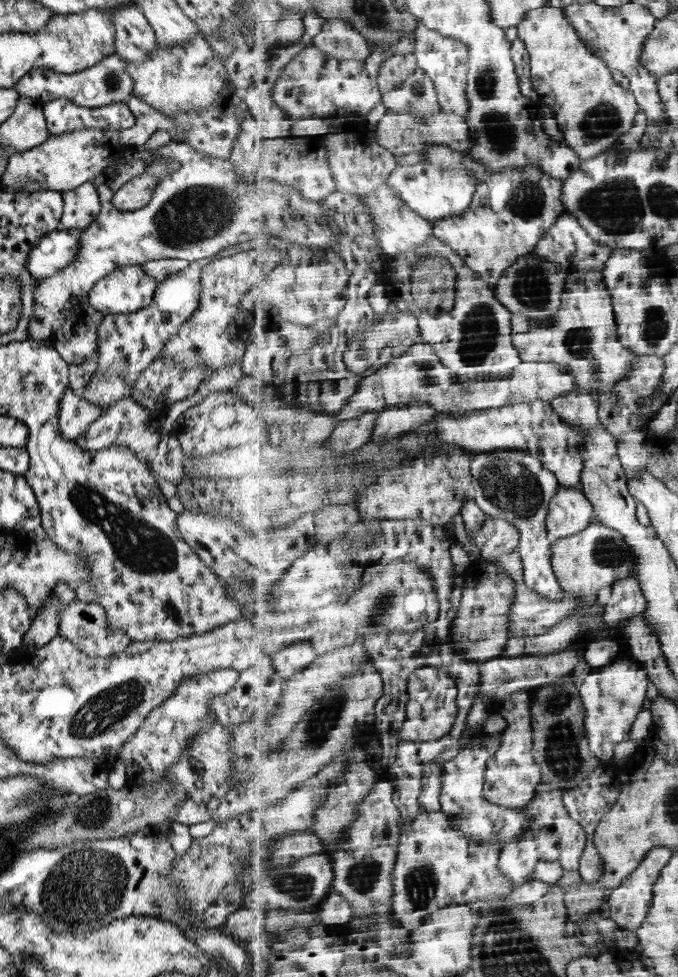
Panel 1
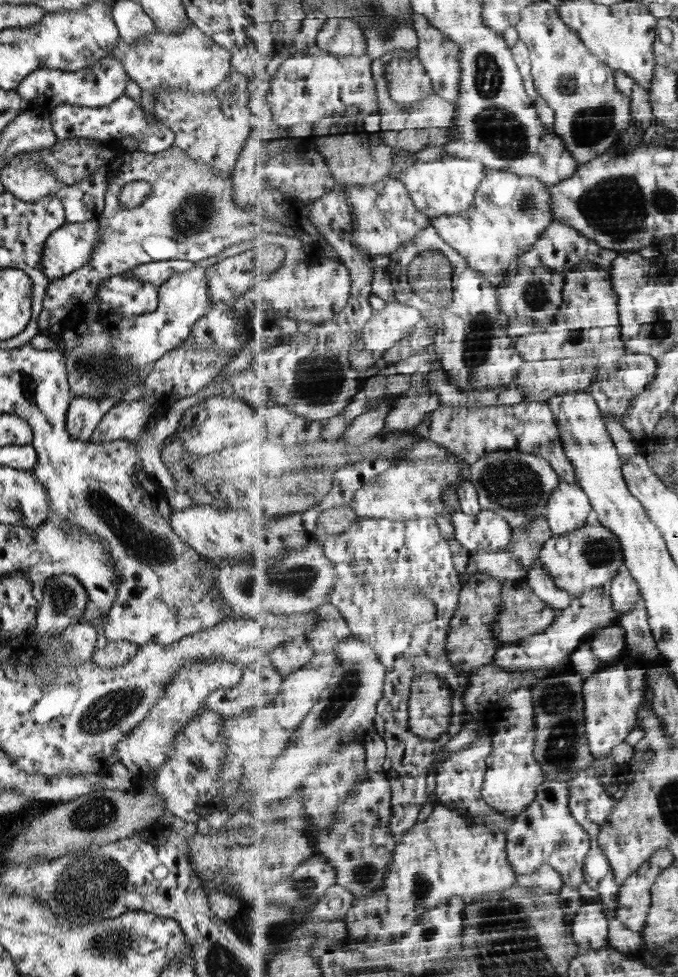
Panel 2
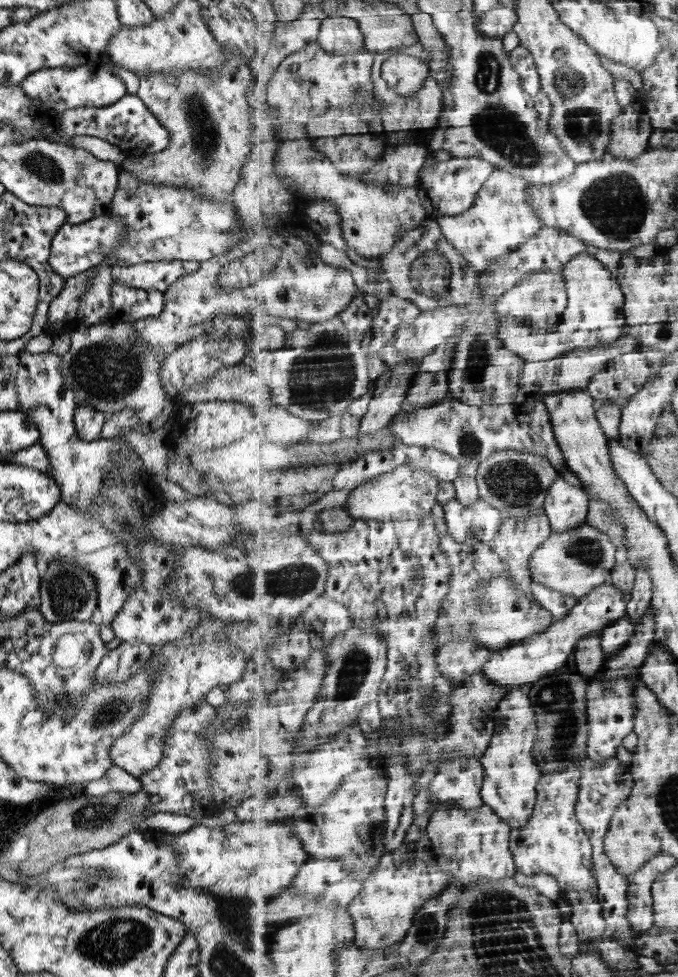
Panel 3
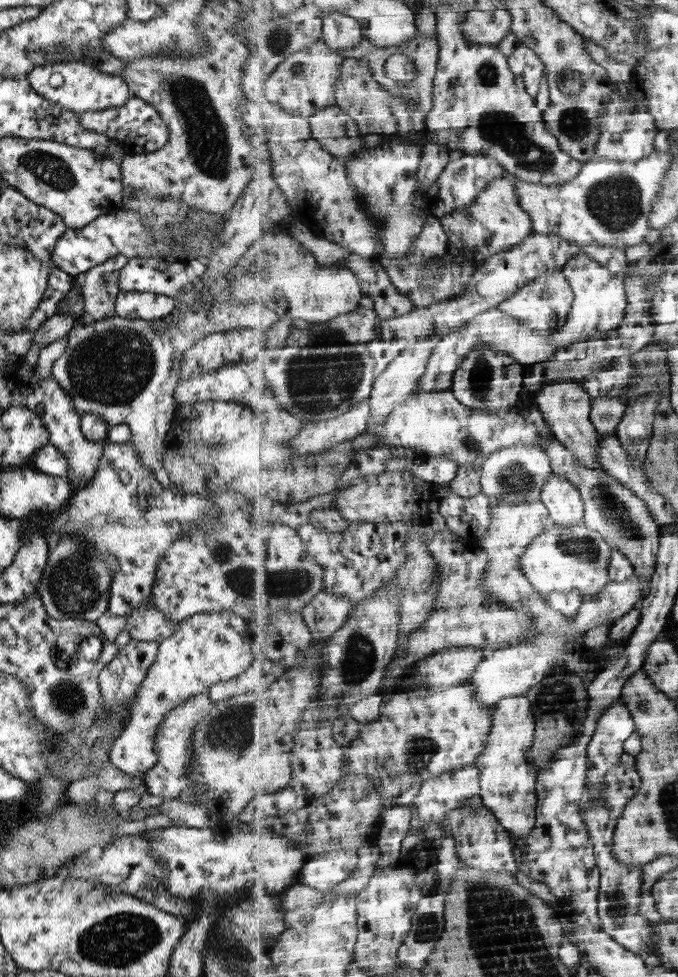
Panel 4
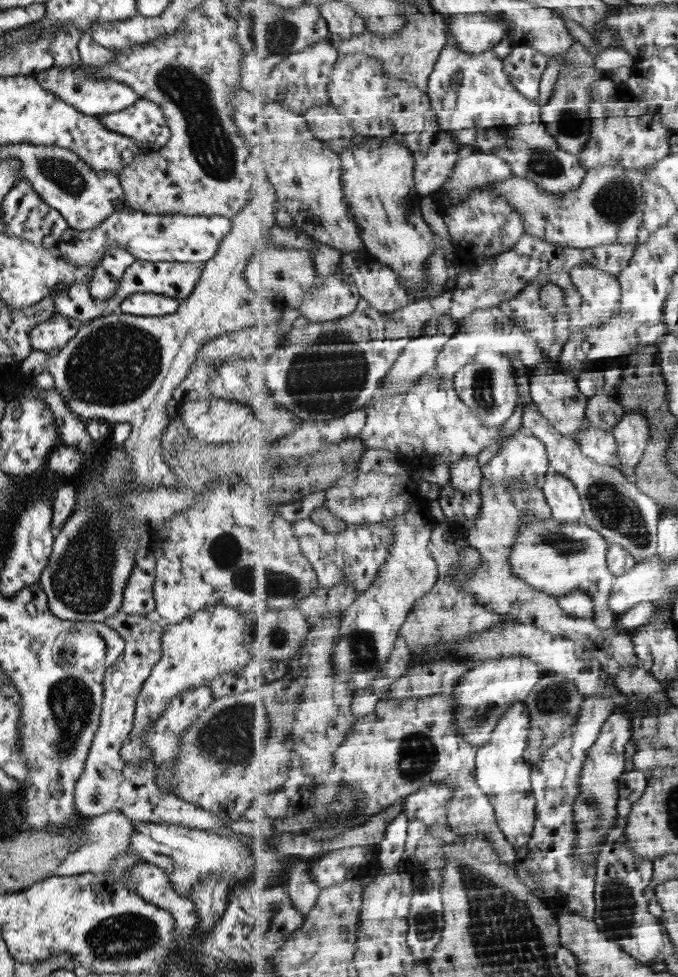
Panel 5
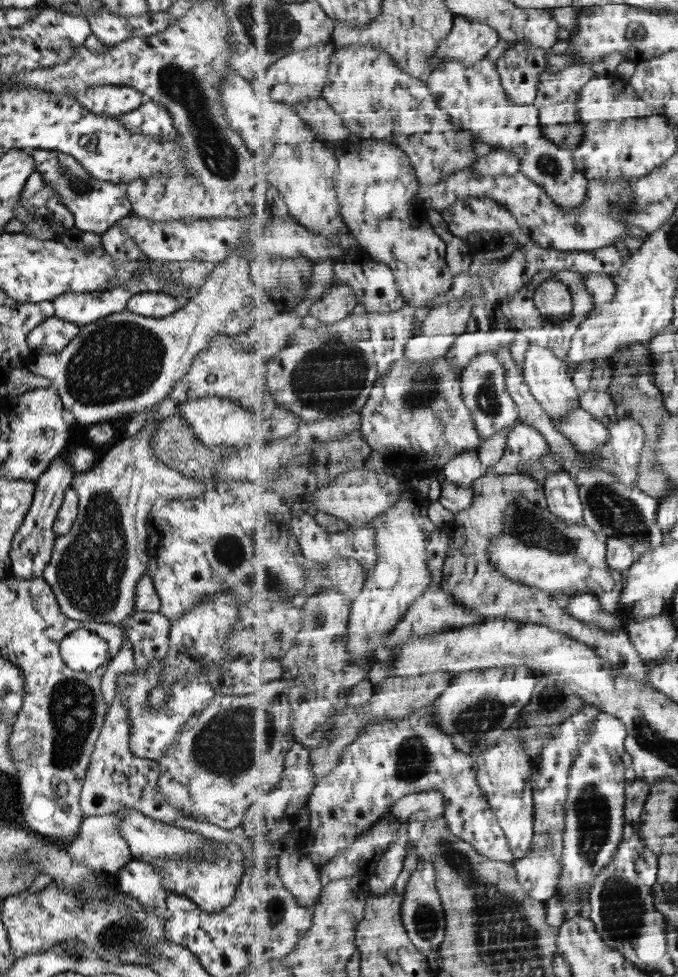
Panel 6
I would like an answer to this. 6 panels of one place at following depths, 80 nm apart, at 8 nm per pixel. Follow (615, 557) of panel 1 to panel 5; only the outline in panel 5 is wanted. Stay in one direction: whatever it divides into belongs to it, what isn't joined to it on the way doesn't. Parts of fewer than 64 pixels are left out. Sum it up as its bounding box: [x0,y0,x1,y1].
[510,512,618,630]

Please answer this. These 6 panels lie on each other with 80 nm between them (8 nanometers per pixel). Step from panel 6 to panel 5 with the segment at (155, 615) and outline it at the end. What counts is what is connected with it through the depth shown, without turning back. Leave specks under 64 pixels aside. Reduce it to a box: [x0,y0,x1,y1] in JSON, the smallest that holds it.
[73,613,224,831]

